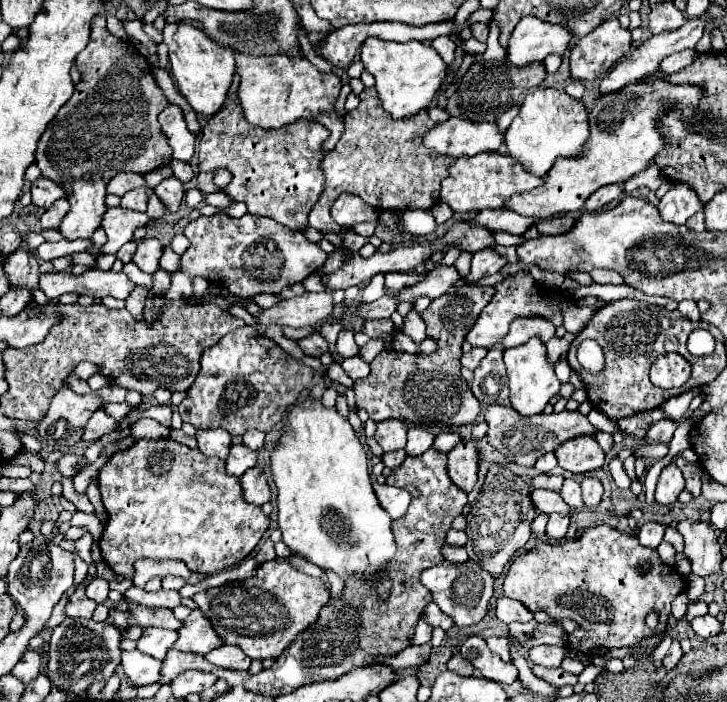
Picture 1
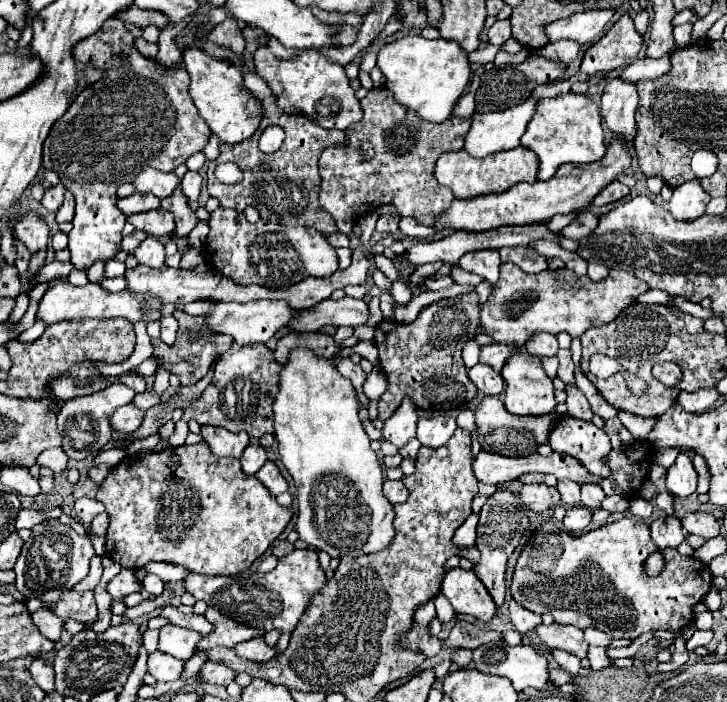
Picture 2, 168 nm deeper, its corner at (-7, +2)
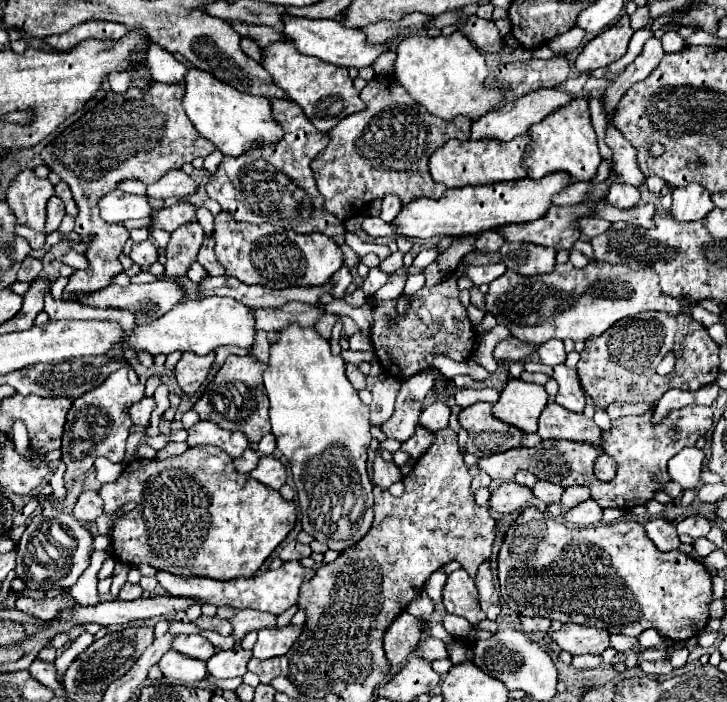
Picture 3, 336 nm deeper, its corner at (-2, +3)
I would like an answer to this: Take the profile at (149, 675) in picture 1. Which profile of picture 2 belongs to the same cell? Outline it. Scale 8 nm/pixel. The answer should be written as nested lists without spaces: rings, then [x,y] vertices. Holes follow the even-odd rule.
[[[153,651],[149,653],[149,661],[147,661],[147,671],[157,679],[157,681],[175,681],[179,679],[183,669],[183,661],[169,657],[161,651]]]

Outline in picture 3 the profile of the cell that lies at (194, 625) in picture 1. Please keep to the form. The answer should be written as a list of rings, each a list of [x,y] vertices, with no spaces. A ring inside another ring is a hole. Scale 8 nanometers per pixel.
[[[220,606],[218,608],[218,616],[226,618],[232,622],[234,626],[234,636],[236,640],[244,638],[248,632],[252,630],[262,630],[262,628],[272,628],[276,626],[276,616],[268,616],[266,612],[252,612],[250,608],[228,608],[228,606]]]

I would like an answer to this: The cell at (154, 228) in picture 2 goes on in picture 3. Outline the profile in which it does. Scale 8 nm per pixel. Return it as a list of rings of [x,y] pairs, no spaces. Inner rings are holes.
[[[176,202],[170,208],[162,208],[154,216],[154,226],[152,228],[162,228],[168,232],[174,232],[178,226],[196,222],[196,206],[190,202]]]

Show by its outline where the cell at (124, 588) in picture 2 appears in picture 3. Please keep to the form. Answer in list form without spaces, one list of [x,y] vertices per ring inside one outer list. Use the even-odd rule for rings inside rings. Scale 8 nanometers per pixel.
[[[126,582],[124,588],[120,590],[120,598],[122,598],[122,600],[136,600],[136,598],[140,598],[140,596],[142,596],[142,588],[140,588],[138,584]]]

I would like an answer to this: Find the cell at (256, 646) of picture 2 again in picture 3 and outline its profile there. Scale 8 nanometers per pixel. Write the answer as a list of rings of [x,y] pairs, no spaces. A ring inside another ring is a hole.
[[[288,624],[284,628],[264,628],[258,632],[258,640],[254,644],[254,656],[256,658],[276,658],[284,656],[296,638],[302,634],[304,626]]]

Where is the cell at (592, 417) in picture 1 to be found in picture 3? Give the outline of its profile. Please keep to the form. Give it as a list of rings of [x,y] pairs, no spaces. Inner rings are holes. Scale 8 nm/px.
[[[558,364],[558,366],[546,366],[546,374],[548,376],[556,376],[556,382],[560,384],[560,390],[556,394],[556,402],[560,406],[564,406],[570,412],[582,412],[584,410],[584,392],[582,386],[578,382],[578,374],[576,370],[568,368],[566,364]]]

